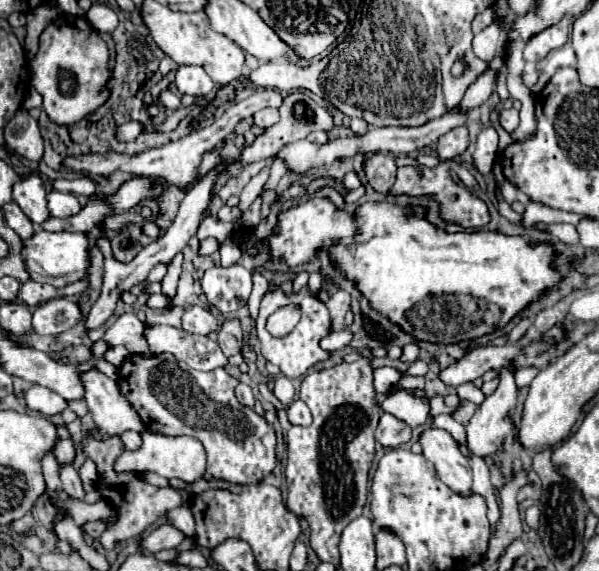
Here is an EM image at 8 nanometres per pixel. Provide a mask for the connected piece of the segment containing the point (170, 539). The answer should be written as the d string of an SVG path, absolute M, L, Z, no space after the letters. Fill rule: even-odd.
M163 524L155 532L151 532L145 540L141 540L141 544L145 550L155 554L155 552L165 550L165 548L177 548L183 542L183 538L185 538L183 532L179 532L175 526Z

